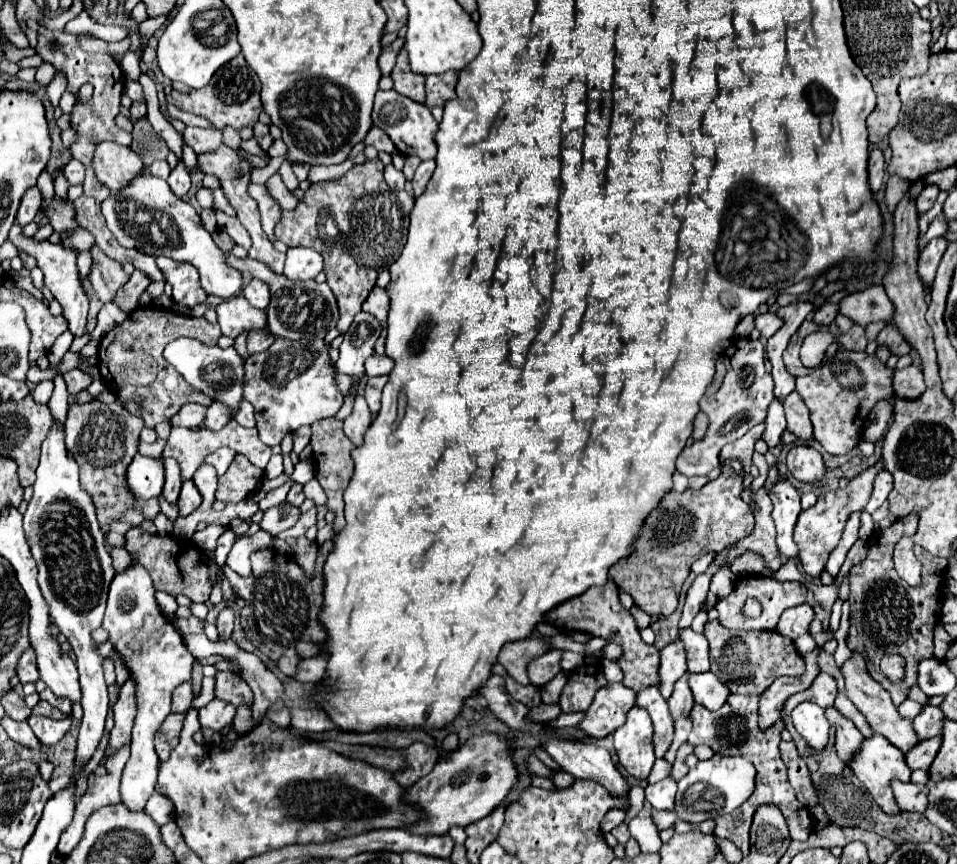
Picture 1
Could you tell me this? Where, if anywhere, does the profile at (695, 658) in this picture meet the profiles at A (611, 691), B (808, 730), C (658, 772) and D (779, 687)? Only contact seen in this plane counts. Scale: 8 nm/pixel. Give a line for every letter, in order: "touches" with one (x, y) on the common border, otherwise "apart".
A: apart
B: apart
C: apart
D: apart

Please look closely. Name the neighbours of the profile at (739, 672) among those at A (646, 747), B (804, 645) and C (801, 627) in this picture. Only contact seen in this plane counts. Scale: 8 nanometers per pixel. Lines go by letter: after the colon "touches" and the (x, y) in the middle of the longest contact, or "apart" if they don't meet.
A: apart
B: touches (797, 650)
C: touches (784, 636)

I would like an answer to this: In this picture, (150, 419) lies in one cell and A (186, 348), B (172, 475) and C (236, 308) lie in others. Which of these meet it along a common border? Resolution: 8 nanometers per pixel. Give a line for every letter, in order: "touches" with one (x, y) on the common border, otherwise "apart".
A: touches (178, 371)
B: apart
C: touches (219, 328)

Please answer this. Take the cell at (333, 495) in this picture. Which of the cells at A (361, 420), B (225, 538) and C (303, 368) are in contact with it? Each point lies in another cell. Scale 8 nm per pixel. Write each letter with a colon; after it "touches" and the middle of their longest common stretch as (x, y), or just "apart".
A: touches (346, 435)
B: apart
C: touches (322, 418)

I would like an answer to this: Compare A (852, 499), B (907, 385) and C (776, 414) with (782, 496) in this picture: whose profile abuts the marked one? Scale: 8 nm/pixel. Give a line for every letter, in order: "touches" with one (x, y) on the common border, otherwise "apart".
A: touches (793, 533)
B: apart
C: apart

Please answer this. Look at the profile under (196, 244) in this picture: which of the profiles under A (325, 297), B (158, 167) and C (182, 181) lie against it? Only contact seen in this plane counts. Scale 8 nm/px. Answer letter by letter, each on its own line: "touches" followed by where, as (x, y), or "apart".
A: touches (232, 265)
B: touches (156, 176)
C: touches (171, 190)

